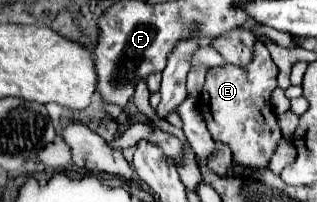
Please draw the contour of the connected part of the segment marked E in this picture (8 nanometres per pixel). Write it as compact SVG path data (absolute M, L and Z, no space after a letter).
M263 42L255 44L255 56L247 68L227 64L225 68L211 68L207 72L203 92L201 92L201 112L207 118L213 118L215 124L207 124L213 132L213 140L225 142L233 150L233 166L245 166L255 170L265 170L269 158L275 152L275 146L281 138L277 120L267 120L263 114L271 110L269 96L277 88L277 66L273 64Z

